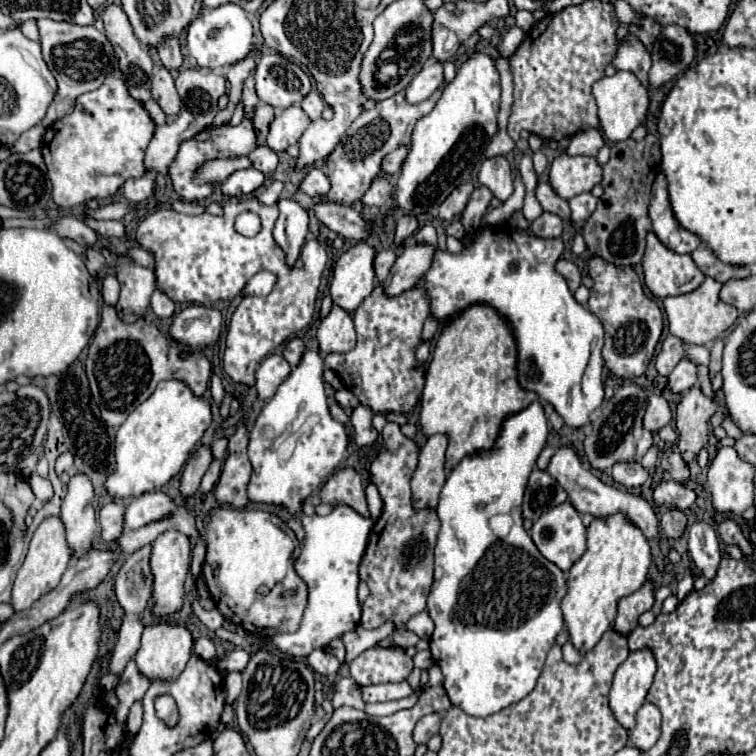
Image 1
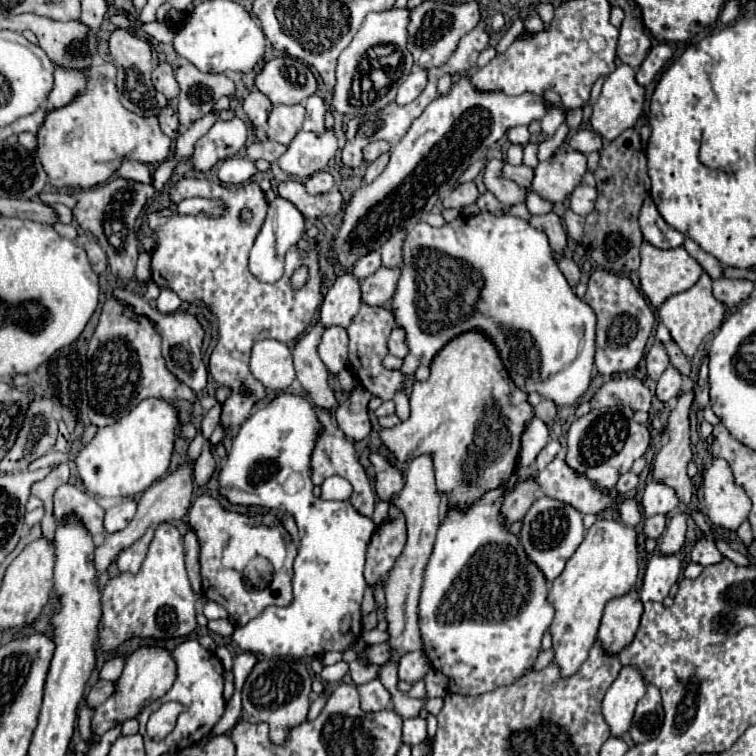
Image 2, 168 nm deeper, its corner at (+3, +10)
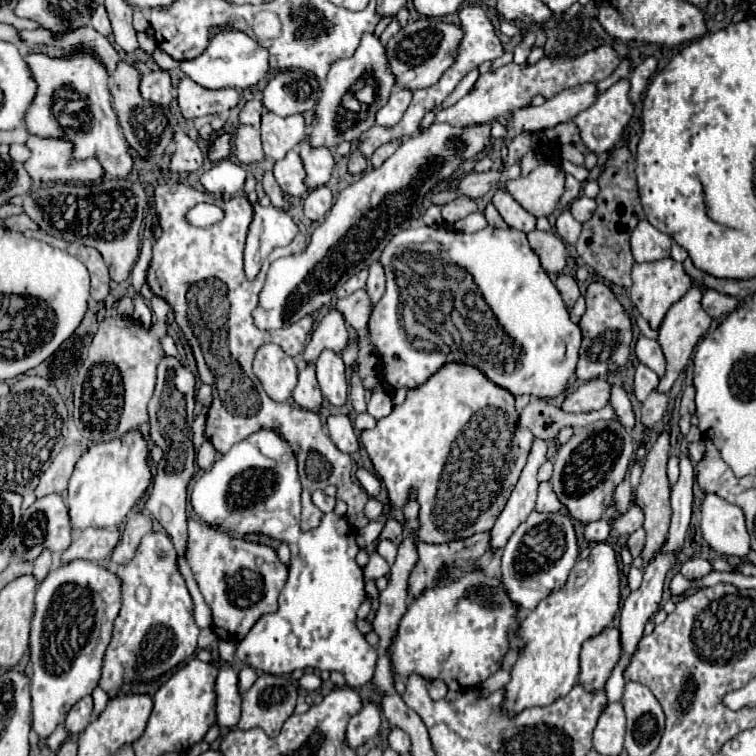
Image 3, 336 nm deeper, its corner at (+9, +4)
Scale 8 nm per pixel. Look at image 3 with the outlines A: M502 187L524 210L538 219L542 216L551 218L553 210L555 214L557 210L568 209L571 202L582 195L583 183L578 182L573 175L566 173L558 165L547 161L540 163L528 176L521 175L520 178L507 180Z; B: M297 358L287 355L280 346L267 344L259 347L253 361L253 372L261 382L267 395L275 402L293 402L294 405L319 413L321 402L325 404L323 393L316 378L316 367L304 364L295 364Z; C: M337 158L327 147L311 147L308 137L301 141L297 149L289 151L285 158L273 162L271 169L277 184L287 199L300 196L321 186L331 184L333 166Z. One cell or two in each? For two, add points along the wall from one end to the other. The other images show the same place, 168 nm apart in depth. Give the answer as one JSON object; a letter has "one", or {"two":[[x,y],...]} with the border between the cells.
{"A":{"two":[[565,172],[563,190],[557,203],[558,209]]},"B":{"two":[[299,365],[297,380],[291,393],[291,401]]},"C":{"two":[[297,149],[305,173],[303,181],[308,191]]}}

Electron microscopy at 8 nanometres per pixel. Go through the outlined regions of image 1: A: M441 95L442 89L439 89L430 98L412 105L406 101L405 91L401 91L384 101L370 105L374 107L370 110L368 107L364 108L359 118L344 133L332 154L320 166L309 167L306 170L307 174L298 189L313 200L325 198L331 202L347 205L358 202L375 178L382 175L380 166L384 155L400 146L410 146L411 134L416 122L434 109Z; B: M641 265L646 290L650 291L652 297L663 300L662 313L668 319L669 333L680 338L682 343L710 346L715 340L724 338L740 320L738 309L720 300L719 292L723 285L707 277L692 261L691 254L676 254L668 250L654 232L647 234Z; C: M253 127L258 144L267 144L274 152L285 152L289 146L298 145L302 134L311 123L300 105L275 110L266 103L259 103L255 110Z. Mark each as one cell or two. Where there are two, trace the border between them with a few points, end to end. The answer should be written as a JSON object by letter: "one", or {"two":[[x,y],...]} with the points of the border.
{"A":{"two":[[320,166],[319,168],[330,185],[325,197]]},"B":{"two":[[707,277],[692,291],[680,295],[670,295],[663,301]]},"C":{"two":[[276,110],[268,127],[265,142]]}}

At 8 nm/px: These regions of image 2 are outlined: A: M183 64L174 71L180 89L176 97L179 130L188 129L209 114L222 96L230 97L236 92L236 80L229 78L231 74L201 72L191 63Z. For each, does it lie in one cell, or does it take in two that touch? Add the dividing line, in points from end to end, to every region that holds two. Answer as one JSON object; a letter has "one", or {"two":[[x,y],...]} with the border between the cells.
{"A":"one"}

